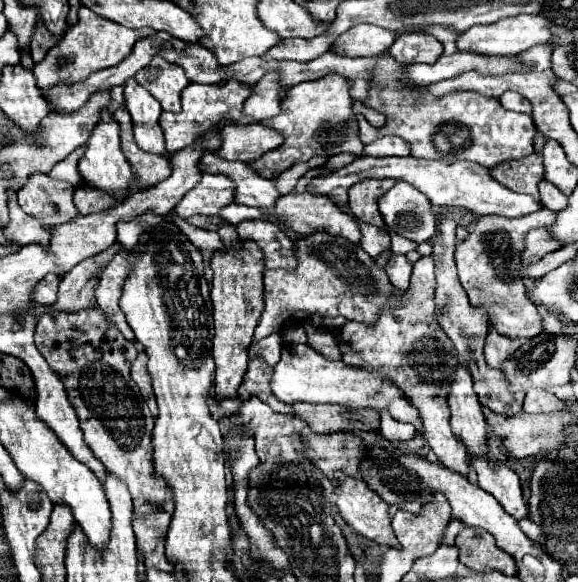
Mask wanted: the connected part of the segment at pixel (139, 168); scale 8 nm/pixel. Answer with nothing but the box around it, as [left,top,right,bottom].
[112,109,172,191]

